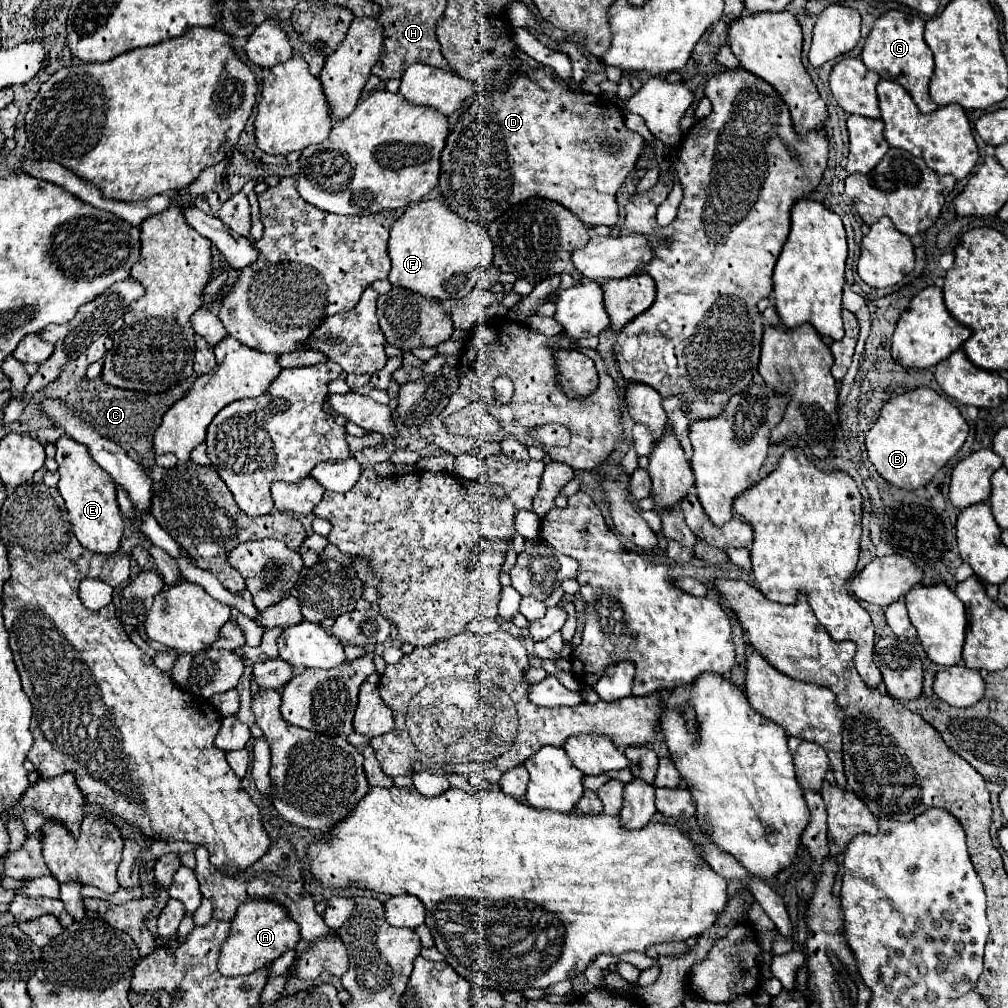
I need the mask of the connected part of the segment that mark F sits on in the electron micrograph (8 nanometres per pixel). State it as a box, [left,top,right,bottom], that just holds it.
[388,199,494,301]

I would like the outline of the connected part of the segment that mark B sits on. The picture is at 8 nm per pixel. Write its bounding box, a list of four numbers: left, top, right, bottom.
[866,387,968,491]

